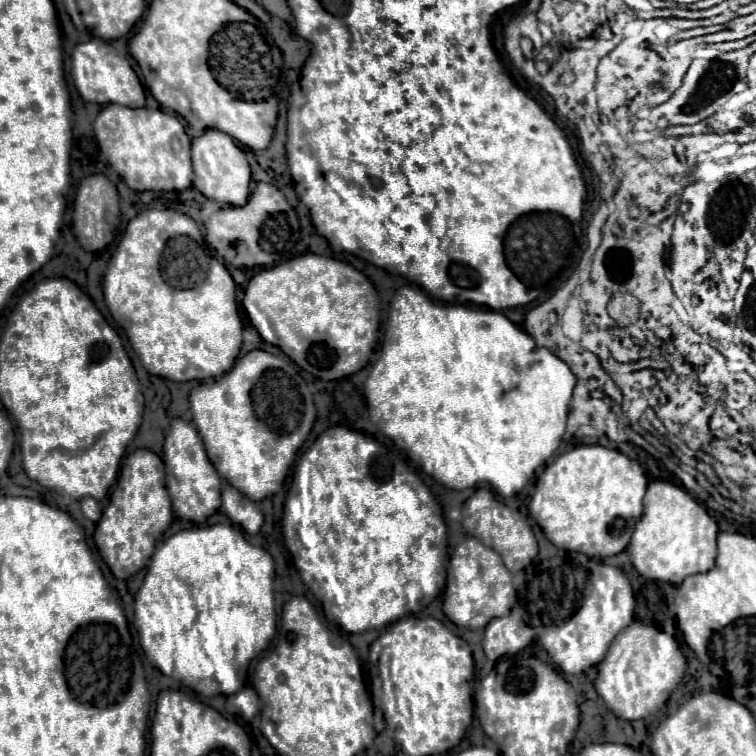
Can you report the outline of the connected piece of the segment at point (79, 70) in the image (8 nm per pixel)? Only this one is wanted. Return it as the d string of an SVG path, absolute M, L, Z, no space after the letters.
M92 38L84 44L78 44L72 52L72 78L86 102L96 104L120 104L128 108L144 108L144 88L132 70L130 62L120 56L112 44L100 38Z

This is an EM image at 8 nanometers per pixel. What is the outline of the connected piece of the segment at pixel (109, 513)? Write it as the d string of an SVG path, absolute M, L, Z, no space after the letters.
M136 450L121 464L120 478L110 502L97 523L94 540L104 562L116 578L130 578L142 570L154 552L158 538L172 523L172 502L164 486L164 462L152 450Z

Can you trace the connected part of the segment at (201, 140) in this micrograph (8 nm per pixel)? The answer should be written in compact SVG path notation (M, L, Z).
M206 130L202 136L192 140L192 166L194 166L194 182L192 186L200 190L206 198L216 200L220 204L244 206L250 194L250 164L242 148L236 142L220 132L220 130Z

